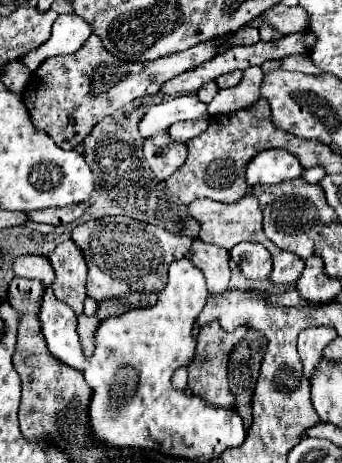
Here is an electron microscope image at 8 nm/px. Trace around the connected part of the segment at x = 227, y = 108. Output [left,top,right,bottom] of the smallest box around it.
[209,67,263,115]

